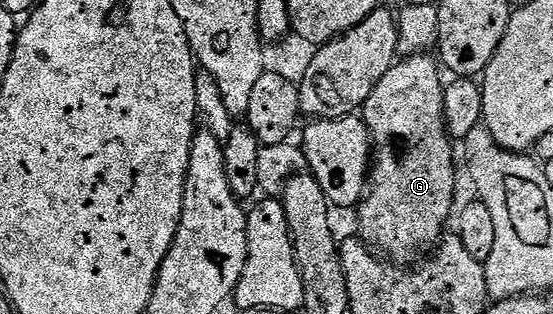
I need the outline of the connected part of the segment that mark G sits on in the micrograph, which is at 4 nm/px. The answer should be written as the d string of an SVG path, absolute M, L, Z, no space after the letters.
M409 54L398 59L393 68L383 74L379 86L371 90L371 98L367 98L363 109L363 119L369 128L369 139L373 141L373 154L367 195L362 199L356 213L357 220L361 223L359 236L378 253L397 262L401 262L404 256L413 255L424 244L436 245L446 235L445 223L448 220L450 223L455 212L455 144L449 135L449 126L445 123L445 84L437 73L438 61L434 57L433 60L429 54Z

